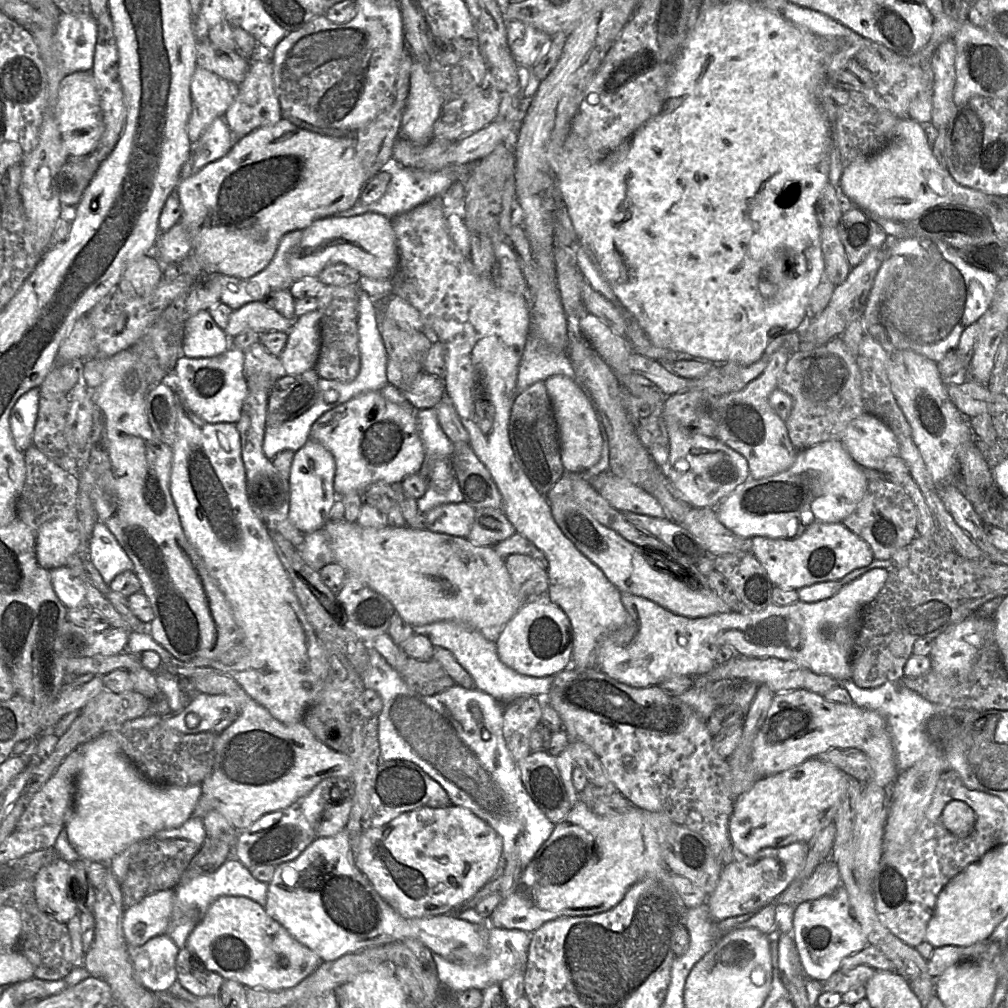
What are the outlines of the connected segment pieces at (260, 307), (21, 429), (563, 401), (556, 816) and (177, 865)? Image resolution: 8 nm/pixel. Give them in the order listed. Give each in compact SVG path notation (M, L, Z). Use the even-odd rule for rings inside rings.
M249 302L233 310L225 329L227 336L236 337L242 332L251 329L260 334L274 331L289 332L296 323L297 317L287 319L280 313L267 307L262 302Z
M37 388L24 393L15 402L9 418L9 426L16 448L24 452L32 445L37 421L40 395Z
M553 375L546 382L559 431L561 461L565 471L582 472L596 465L601 457L603 438L593 401L583 388L564 375Z
M531 751L516 763L521 780L535 804L554 823L563 821L571 808L567 790L556 764L547 751Z
M153 839L140 841L140 850L132 857L126 876L120 885L124 908L127 909L145 897L167 889L175 889L183 873L200 847L184 839Z

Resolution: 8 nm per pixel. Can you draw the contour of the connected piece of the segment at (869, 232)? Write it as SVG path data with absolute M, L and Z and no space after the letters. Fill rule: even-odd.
M855 206L842 214L838 230L851 268L873 250L886 246L889 238L876 221Z

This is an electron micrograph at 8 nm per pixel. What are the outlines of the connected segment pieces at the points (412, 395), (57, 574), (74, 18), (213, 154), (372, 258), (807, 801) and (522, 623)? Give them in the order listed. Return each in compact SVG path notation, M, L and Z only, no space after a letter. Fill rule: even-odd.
M423 371L401 393L416 410L420 410L437 406L446 394L446 387L443 378Z
M68 566L54 568L50 571L55 593L67 609L86 604L87 587L78 575Z
M61 13L57 23L57 48L64 75L92 71L98 38L96 17Z
M225 117L216 118L202 136L191 143L189 156L181 170L181 179L226 156L233 147L233 138Z
M377 214L339 217L332 216L315 221L305 228L300 243L291 251L287 262L295 280L319 277L329 265L343 263L363 277L391 280L397 272L399 250L390 219Z
M819 758L761 778L734 800L729 835L736 852L750 856L764 848L809 842L824 827L834 823L848 781L846 773Z
M546 596L528 599L502 628L496 644L499 659L522 675L554 676L571 666L573 630L563 610Z

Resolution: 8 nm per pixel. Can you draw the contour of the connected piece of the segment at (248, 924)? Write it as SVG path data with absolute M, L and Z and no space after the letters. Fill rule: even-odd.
M222 896L208 908L202 921L187 939L186 947L199 957L208 970L218 973L225 980L235 980L246 987L281 990L293 987L311 975L321 964L320 956L296 940L289 931L255 901L242 896Z

